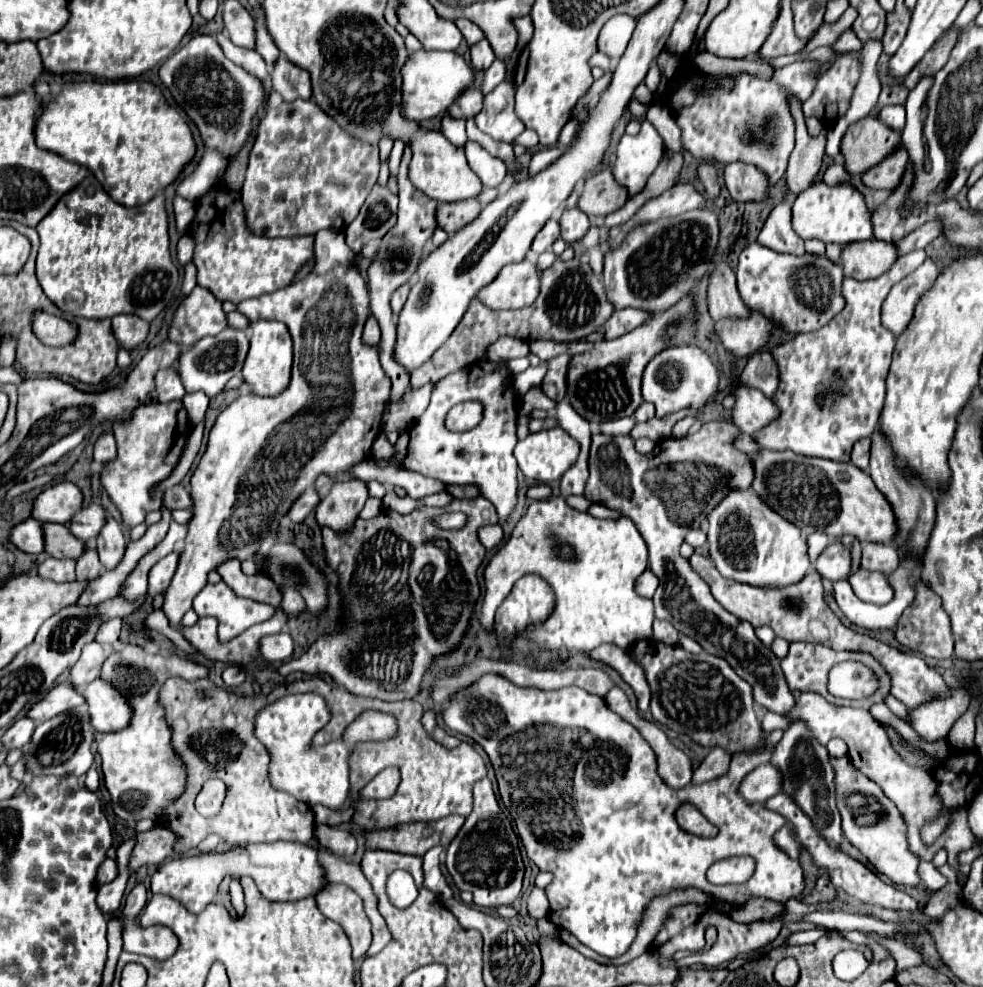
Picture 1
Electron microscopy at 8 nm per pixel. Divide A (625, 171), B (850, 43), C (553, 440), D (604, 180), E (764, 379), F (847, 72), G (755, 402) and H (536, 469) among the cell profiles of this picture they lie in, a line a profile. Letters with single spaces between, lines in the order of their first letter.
A
B
C H
D
E
F
G

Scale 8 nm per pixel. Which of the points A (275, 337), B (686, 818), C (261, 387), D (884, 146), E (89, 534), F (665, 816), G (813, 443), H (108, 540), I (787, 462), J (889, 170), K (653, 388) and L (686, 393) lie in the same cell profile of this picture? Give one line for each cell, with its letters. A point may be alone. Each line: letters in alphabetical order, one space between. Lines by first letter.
A C
B
D
E
F
G
H
I
J
K L

